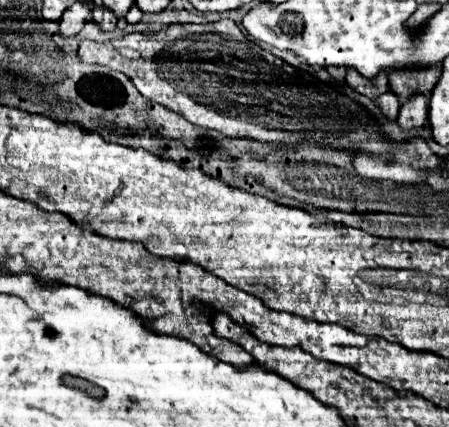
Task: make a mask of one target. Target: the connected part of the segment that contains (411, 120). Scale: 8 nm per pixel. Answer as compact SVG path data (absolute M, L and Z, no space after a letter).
M412 94L398 114L398 122L402 128L418 128L428 120L428 96L426 94Z

